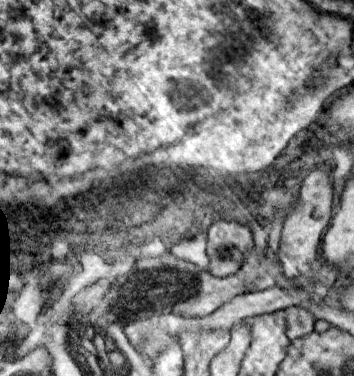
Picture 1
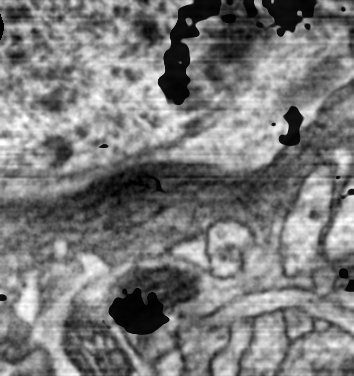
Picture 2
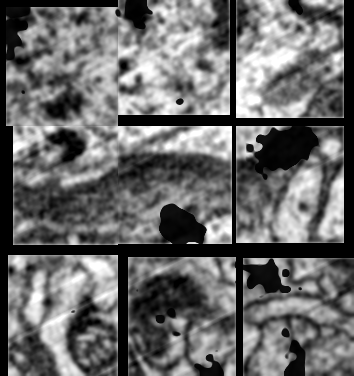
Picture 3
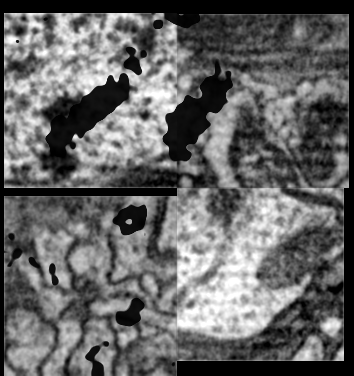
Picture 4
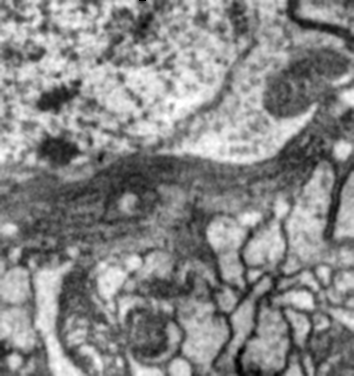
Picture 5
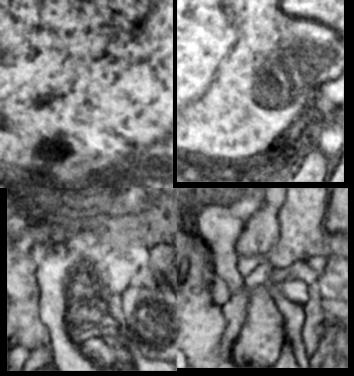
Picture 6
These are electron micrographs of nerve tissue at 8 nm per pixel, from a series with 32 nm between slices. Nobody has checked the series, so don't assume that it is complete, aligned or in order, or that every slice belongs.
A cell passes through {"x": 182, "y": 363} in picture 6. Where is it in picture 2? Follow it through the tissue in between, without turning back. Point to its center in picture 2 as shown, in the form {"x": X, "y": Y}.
{"x": 170, "y": 367}

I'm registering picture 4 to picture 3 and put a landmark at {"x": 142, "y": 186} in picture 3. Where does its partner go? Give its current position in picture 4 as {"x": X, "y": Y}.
{"x": 318, "y": 19}

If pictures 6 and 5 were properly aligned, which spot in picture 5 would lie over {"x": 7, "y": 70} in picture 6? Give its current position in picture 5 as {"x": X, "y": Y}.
{"x": 12, "y": 71}

